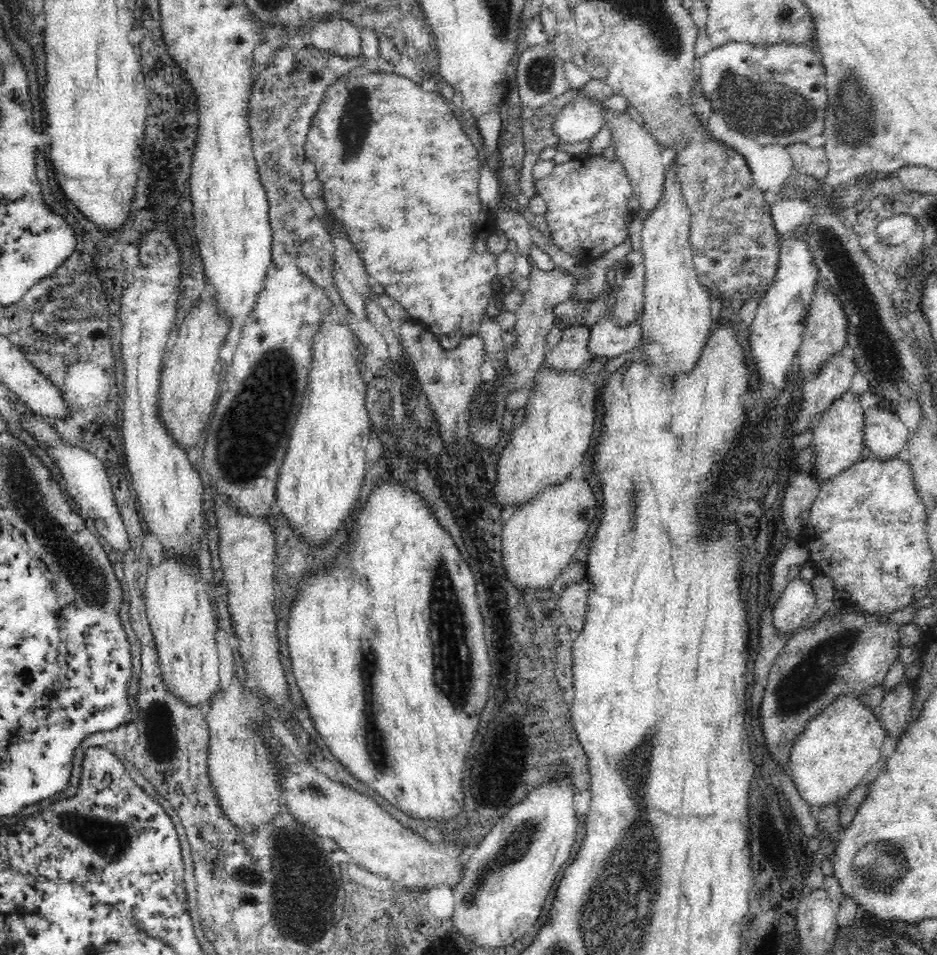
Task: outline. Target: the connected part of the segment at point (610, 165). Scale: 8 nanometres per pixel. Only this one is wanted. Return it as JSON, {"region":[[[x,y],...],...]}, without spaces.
{"region":[[[596,155],[574,157],[568,162],[554,166],[554,170],[543,180],[535,181],[537,194],[546,202],[545,218],[550,230],[550,238],[554,245],[560,247],[573,258],[578,258],[582,264],[588,264],[596,258],[602,257],[608,250],[618,246],[630,235],[628,222],[634,214],[628,209],[628,199],[633,196],[633,186],[628,179],[623,161],[618,157],[614,161]]]}

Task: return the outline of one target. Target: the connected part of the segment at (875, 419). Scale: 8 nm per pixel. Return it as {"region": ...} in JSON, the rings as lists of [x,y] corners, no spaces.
{"region":[[[872,406],[864,414],[864,445],[876,458],[898,457],[909,439],[908,428],[890,406]]]}

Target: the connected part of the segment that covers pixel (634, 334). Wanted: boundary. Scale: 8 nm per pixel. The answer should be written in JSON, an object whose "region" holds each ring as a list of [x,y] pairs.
{"region":[[[641,316],[628,328],[620,328],[613,318],[599,320],[591,329],[588,338],[588,351],[592,356],[618,358],[622,353],[631,351],[642,336]]]}

